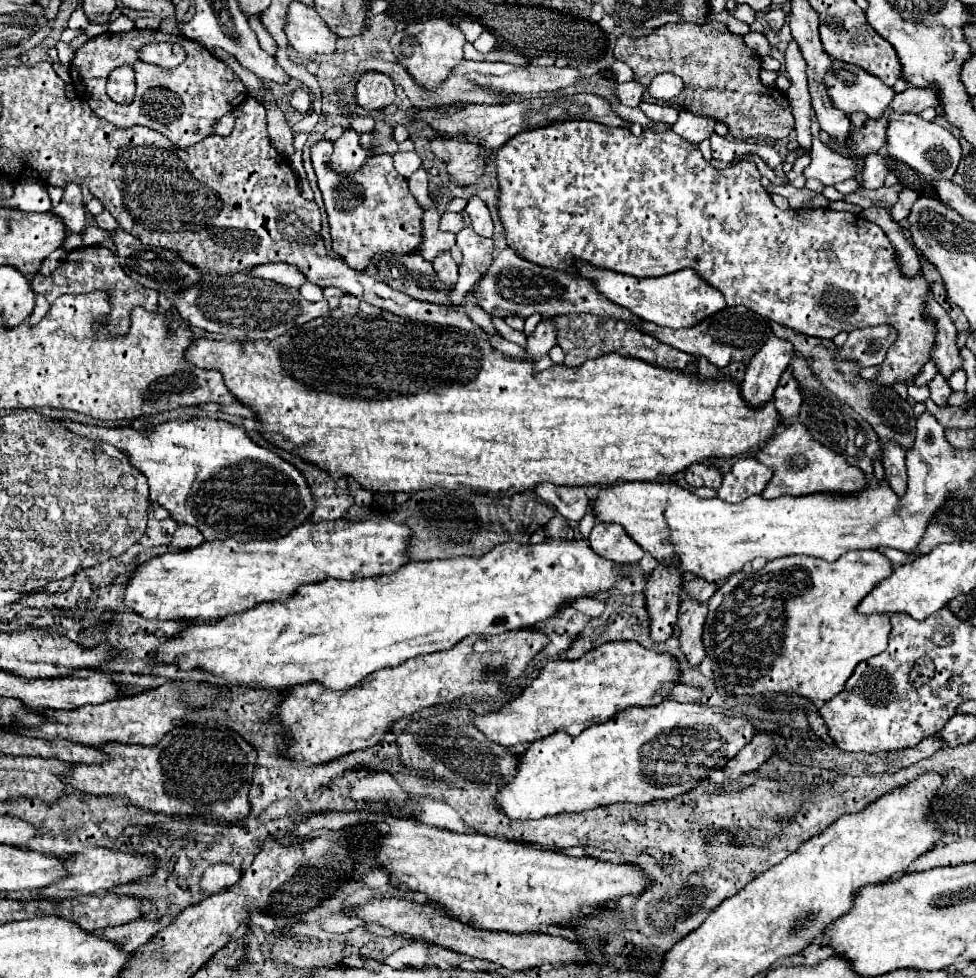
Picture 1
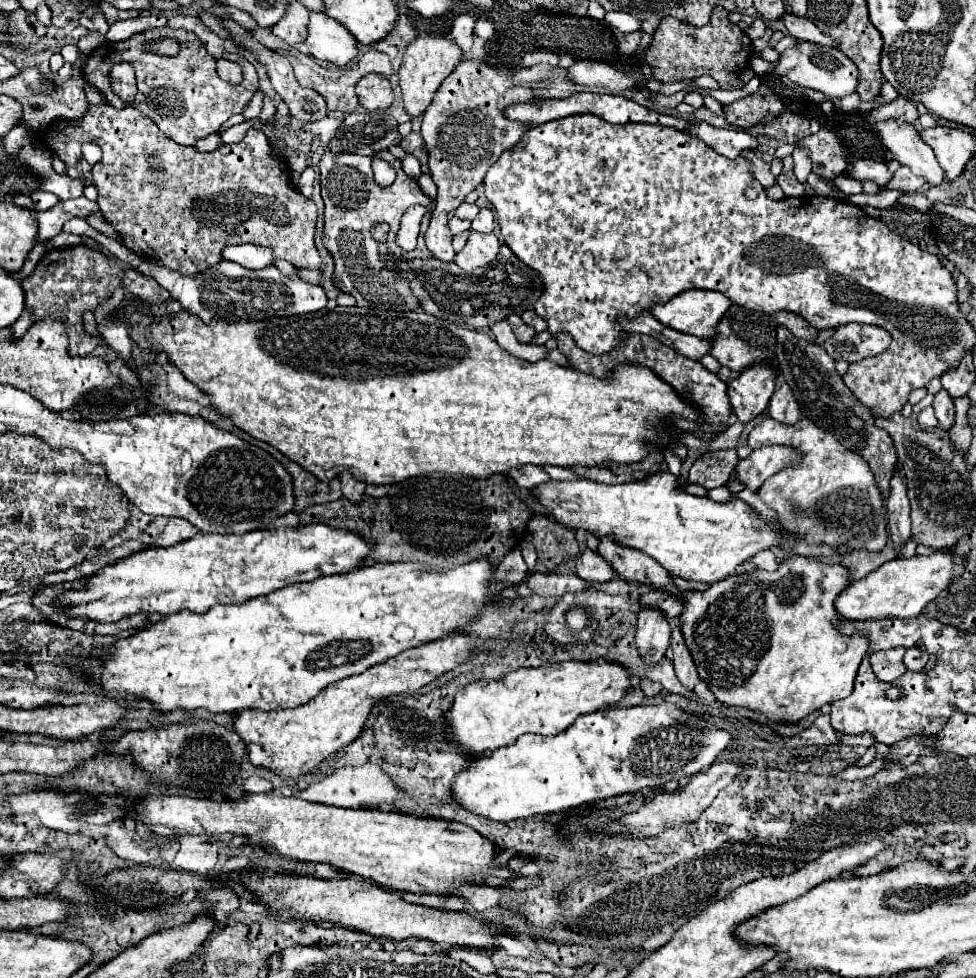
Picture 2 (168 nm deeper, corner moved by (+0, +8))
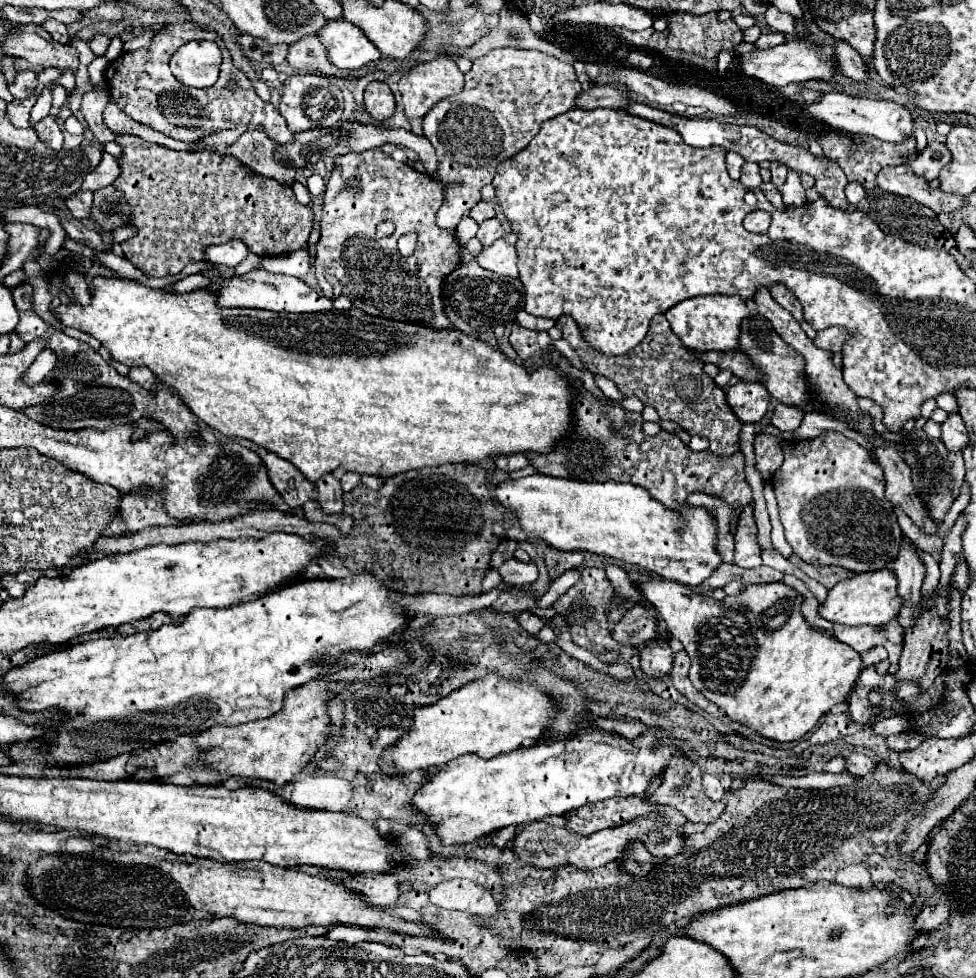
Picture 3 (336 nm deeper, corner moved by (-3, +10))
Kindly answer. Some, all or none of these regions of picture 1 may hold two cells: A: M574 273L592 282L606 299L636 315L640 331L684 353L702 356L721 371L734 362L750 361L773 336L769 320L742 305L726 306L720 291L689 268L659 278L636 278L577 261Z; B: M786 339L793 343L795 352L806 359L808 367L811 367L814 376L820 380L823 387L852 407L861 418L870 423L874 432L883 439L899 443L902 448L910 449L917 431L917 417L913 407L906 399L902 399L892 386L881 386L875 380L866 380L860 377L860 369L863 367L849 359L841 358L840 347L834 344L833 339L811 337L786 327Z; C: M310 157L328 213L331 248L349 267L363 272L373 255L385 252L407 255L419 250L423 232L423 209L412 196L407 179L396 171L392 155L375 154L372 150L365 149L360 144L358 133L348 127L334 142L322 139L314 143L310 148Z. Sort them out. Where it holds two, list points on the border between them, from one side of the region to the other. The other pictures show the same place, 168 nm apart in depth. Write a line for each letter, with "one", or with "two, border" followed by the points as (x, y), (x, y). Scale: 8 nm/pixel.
A: two, border (727, 306), (704, 317), (694, 325), (681, 328), (659, 326), (647, 320), (638, 320)
B: one
C: two, border (333, 142), (328, 165), (341, 175), (352, 174), (374, 153)

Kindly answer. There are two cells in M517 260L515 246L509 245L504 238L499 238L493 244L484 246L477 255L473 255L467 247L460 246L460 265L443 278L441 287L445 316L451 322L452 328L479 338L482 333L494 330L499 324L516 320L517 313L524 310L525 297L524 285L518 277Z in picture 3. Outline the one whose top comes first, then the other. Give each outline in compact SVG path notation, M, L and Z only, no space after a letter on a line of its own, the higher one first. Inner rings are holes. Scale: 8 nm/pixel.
M504 238L484 246L477 255L473 255L465 246L460 246L460 264L476 262L483 269L504 277L518 276L517 252Z
M476 262L458 265L443 278L441 287L445 316L452 328L477 338L486 331L494 330L499 324L514 322L517 313L524 310L524 297L521 278L500 276L483 269Z

